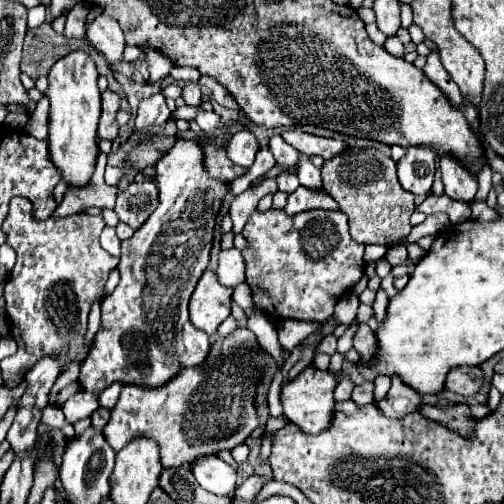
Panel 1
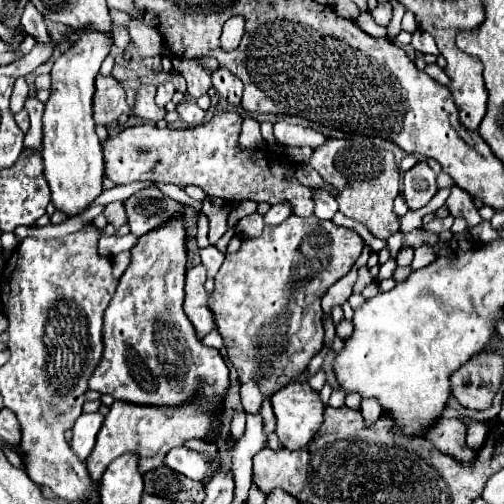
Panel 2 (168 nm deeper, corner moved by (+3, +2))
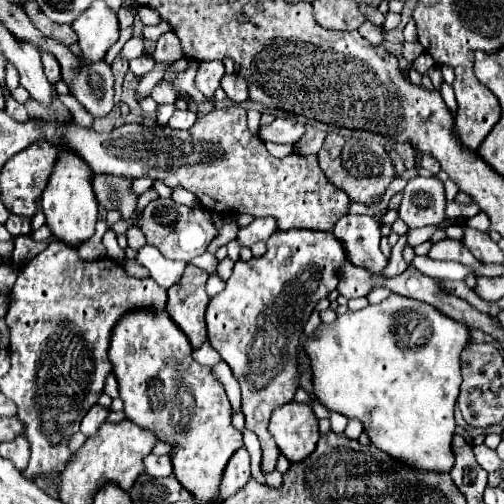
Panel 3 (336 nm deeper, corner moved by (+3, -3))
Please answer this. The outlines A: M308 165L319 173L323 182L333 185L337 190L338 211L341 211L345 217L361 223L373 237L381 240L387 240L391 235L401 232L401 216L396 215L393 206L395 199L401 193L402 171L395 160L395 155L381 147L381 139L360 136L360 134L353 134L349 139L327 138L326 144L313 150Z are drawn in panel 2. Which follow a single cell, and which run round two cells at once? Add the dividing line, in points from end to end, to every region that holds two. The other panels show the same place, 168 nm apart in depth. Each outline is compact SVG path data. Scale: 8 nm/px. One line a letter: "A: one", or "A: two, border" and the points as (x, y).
A: one

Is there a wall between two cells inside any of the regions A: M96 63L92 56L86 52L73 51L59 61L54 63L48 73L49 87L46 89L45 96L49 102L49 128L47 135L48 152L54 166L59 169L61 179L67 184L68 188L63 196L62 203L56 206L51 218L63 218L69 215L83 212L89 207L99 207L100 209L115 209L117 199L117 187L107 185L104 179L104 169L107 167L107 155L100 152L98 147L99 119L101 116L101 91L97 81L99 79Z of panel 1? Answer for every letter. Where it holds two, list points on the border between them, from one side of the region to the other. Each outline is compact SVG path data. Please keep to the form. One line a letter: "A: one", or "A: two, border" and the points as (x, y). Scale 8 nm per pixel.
A: two, border (100, 152), (96, 157), (95, 167), (88, 182), (83, 187), (69, 188)

